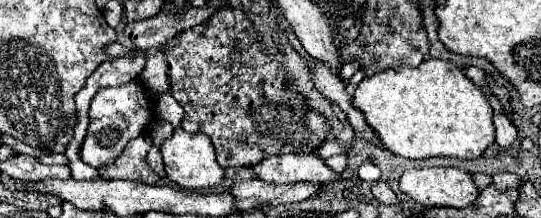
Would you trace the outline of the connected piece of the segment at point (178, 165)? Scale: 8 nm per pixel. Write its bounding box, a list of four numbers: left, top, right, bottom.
[160,128,224,190]

